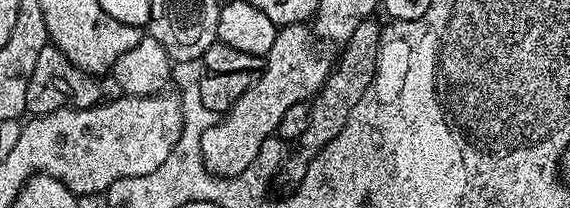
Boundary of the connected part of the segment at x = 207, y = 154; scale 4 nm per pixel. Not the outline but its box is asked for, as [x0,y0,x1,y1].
[202,23,331,177]

